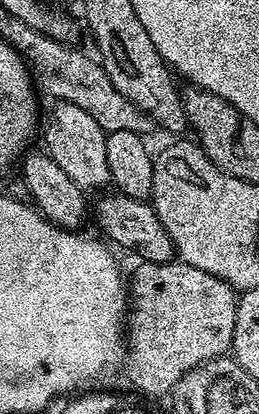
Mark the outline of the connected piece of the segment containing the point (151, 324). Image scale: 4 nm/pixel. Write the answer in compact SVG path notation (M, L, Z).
M181 261L137 264L134 276L128 279L128 318L124 323L124 375L134 387L146 395L169 396L174 386L193 367L209 359L223 358L234 346L238 295L220 277L204 273Z

